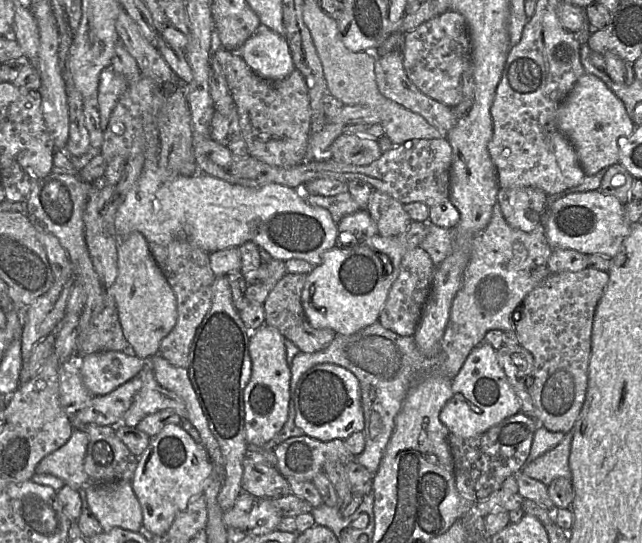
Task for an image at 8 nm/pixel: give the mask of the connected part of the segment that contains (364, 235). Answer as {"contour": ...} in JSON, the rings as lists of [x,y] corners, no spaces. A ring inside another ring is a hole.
{"contour":[[[358,209],[338,223],[336,246],[352,247],[377,234],[377,226],[367,209]]]}

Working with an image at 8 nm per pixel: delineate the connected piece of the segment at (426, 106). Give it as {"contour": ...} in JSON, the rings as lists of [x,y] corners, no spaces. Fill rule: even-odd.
{"contour":[[[392,51],[384,56],[375,57],[374,72],[377,87],[385,98],[421,115],[429,124],[437,128],[442,136],[447,136],[455,124],[453,109],[423,94],[409,80],[403,67],[403,53]]]}

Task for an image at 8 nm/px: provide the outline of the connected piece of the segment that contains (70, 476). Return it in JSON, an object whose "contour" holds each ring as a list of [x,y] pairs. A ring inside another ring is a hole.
{"contour":[[[74,430],[69,440],[59,449],[44,457],[35,468],[35,475],[49,474],[60,478],[65,485],[79,491],[88,483],[84,471],[84,459],[89,436],[81,430]]]}

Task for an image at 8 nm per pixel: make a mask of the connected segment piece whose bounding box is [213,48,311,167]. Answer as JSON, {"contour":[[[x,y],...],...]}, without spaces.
{"contour":[[[218,48],[213,50],[214,58],[219,62],[225,75],[239,116],[240,133],[246,142],[248,155],[272,166],[291,167],[305,160],[310,136],[310,102],[306,82],[298,70],[281,80],[266,79],[251,70],[238,51],[229,52]]]}

